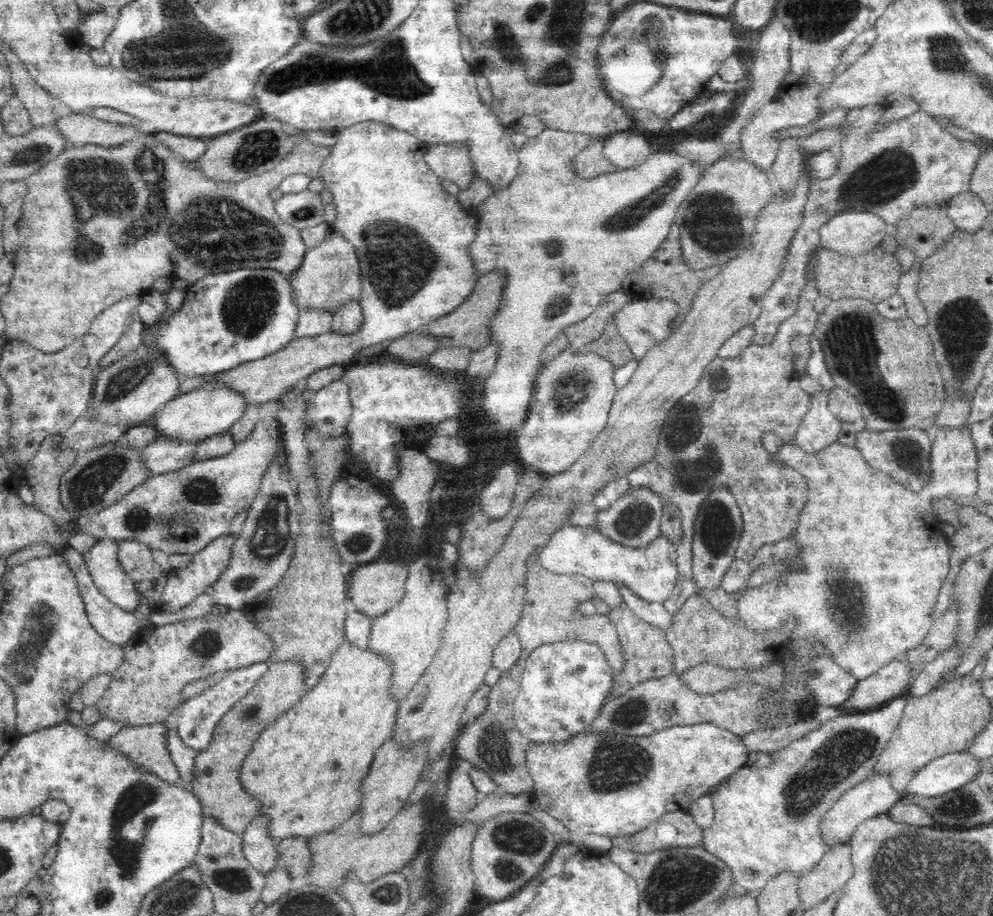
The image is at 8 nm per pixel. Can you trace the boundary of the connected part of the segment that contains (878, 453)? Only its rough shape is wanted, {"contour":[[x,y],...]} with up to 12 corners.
{"contour":[[860,424],[855,446],[872,468],[908,490],[929,484],[925,430],[876,432]]}

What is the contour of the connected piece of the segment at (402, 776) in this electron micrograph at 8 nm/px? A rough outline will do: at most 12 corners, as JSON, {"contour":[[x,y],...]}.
{"contour":[[391,737],[361,780],[360,834],[401,812],[427,761]]}

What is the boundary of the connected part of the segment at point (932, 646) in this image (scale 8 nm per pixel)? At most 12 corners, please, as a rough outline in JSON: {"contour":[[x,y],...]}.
{"contour":[[956,608],[945,610],[921,644],[934,656],[955,642],[960,617]]}

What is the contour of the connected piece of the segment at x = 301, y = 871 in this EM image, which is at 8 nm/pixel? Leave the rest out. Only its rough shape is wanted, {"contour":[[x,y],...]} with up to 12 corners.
{"contour":[[290,837],[277,844],[278,865],[292,878],[312,866],[308,839]]}

